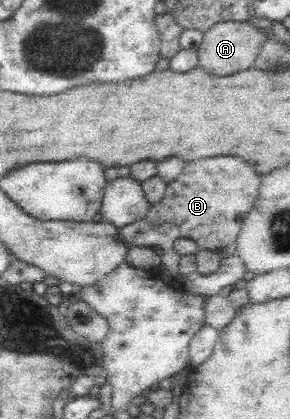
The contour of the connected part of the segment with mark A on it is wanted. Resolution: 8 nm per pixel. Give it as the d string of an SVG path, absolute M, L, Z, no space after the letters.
M215 22L205 33L196 49L198 67L214 76L228 76L255 66L259 46L268 32L256 27L252 22Z

